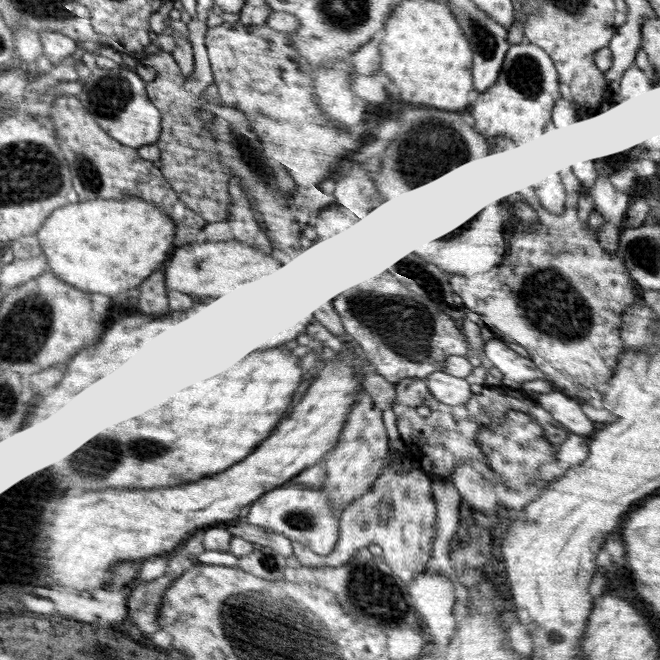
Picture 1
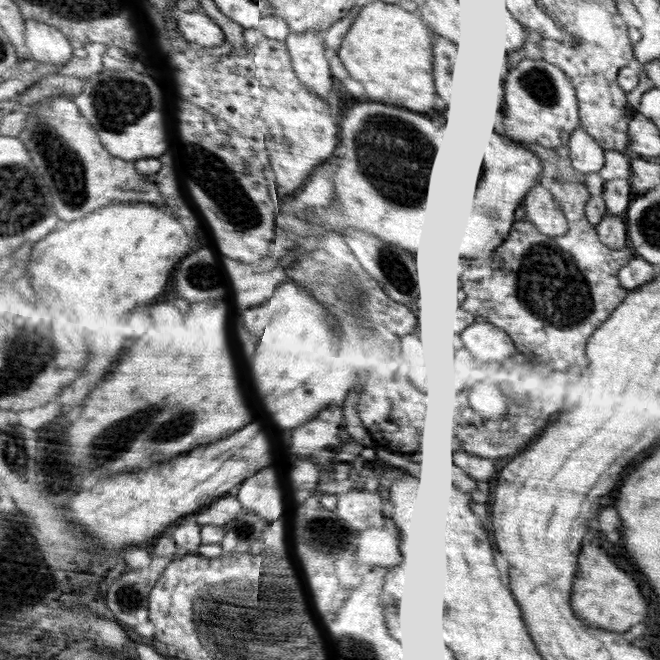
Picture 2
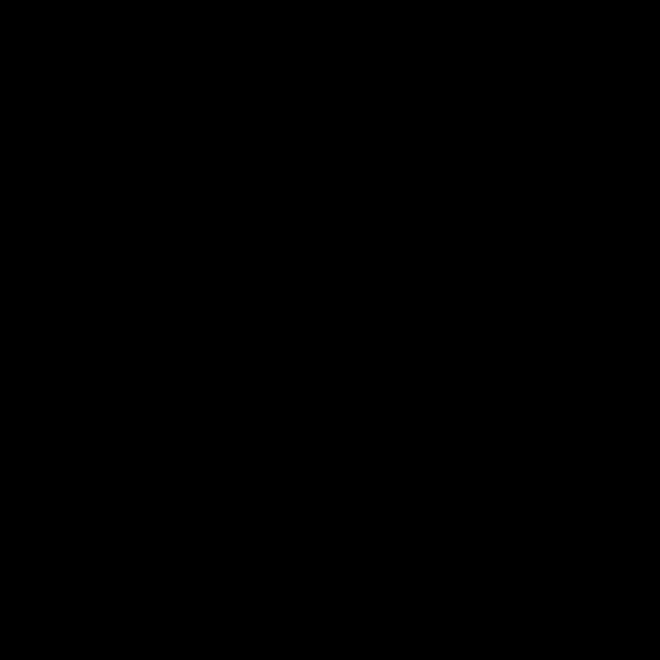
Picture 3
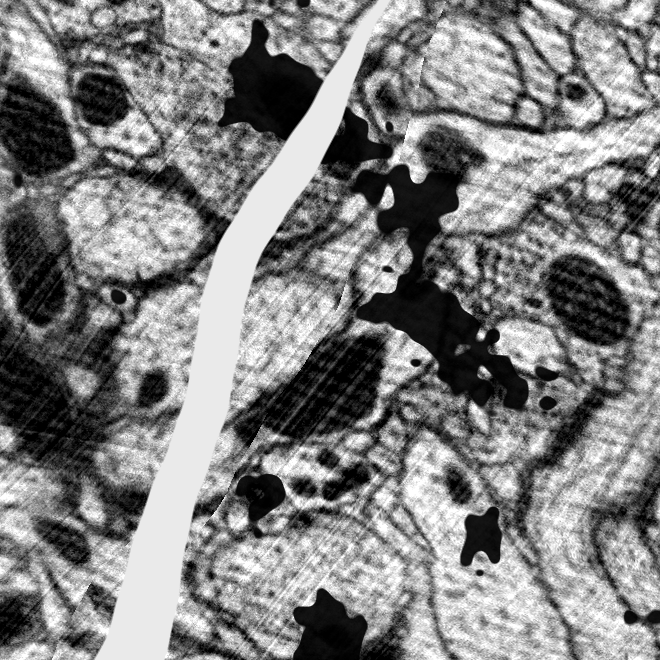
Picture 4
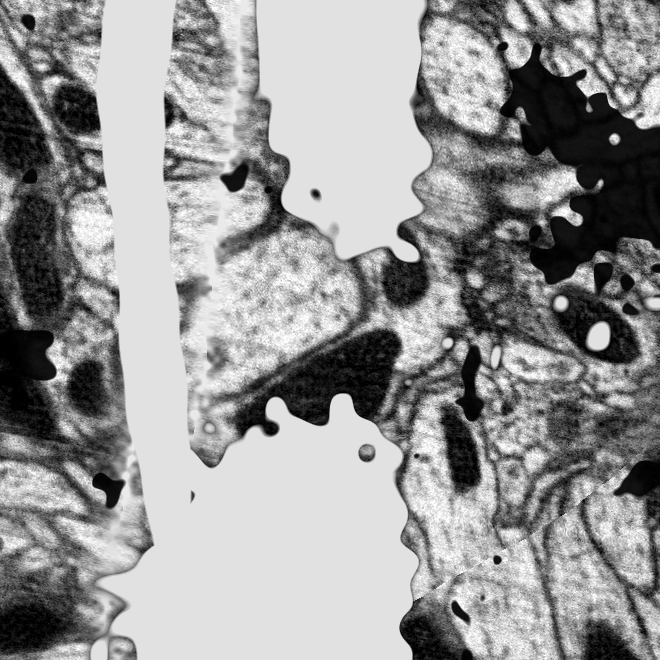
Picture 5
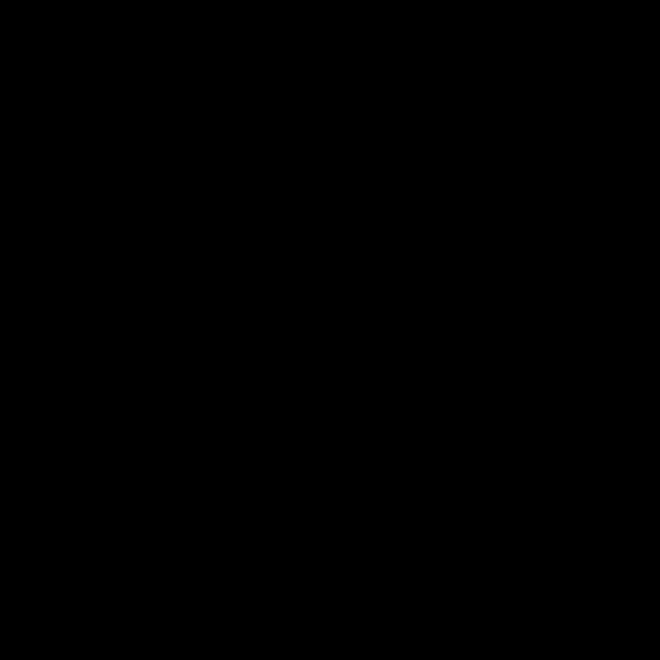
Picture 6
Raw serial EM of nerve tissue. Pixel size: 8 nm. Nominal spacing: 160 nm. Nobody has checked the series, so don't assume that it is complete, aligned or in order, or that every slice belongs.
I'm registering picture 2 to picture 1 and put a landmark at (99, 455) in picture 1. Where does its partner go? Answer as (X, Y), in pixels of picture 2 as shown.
(96, 454)

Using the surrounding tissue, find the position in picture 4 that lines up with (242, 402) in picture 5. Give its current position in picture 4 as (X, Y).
(246, 417)

